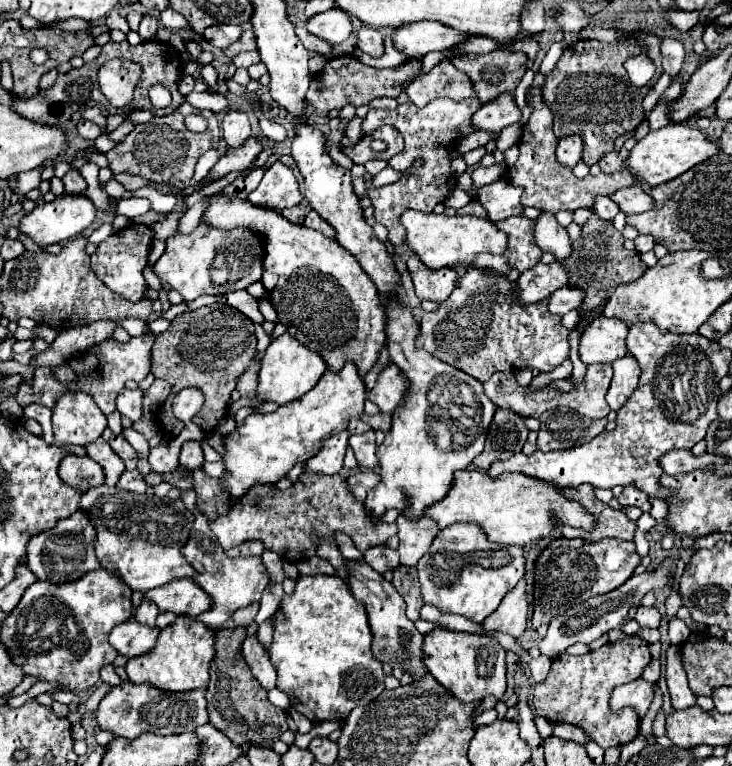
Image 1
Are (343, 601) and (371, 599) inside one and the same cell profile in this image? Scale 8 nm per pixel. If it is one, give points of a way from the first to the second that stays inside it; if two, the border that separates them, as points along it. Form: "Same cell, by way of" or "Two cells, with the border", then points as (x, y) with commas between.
Two cells, with the border (348, 583), (351, 594), (366, 608), (372, 632), (372, 651), (382, 664)

